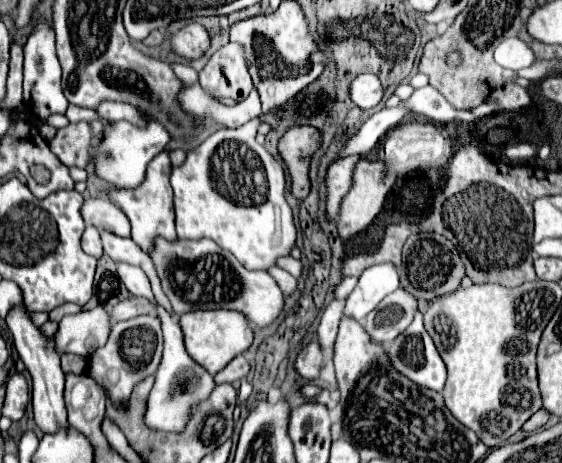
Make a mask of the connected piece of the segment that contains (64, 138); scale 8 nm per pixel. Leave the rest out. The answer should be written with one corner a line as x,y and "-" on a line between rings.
88,122
68,124
50,140
50,150
64,166
86,168
92,160
92,128

